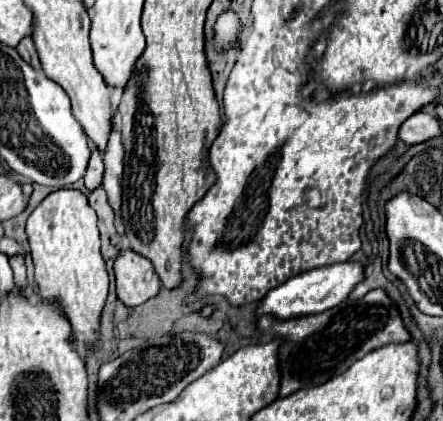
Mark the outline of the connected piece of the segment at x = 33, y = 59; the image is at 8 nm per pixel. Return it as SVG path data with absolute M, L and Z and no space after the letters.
M24 37L24 39L18 43L16 51L18 51L18 53L22 55L22 59L28 61L34 69L40 69L40 61L38 61L38 53L36 53L36 47L34 47L32 37Z

